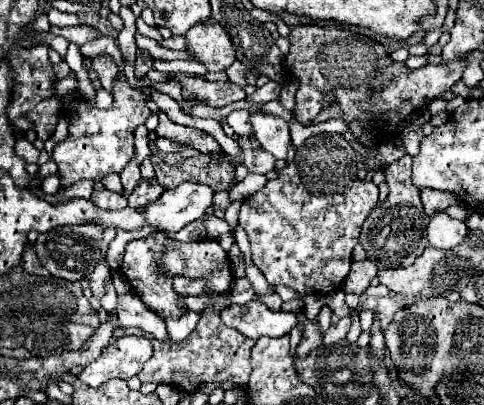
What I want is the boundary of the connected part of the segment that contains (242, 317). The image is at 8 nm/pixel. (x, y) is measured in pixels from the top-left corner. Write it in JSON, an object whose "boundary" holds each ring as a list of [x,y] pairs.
{"boundary":[[[251,300],[245,306],[231,304],[221,310],[221,320],[225,326],[239,330],[253,340],[259,340],[261,336],[283,336],[297,324],[293,312],[273,312],[259,300]]]}

